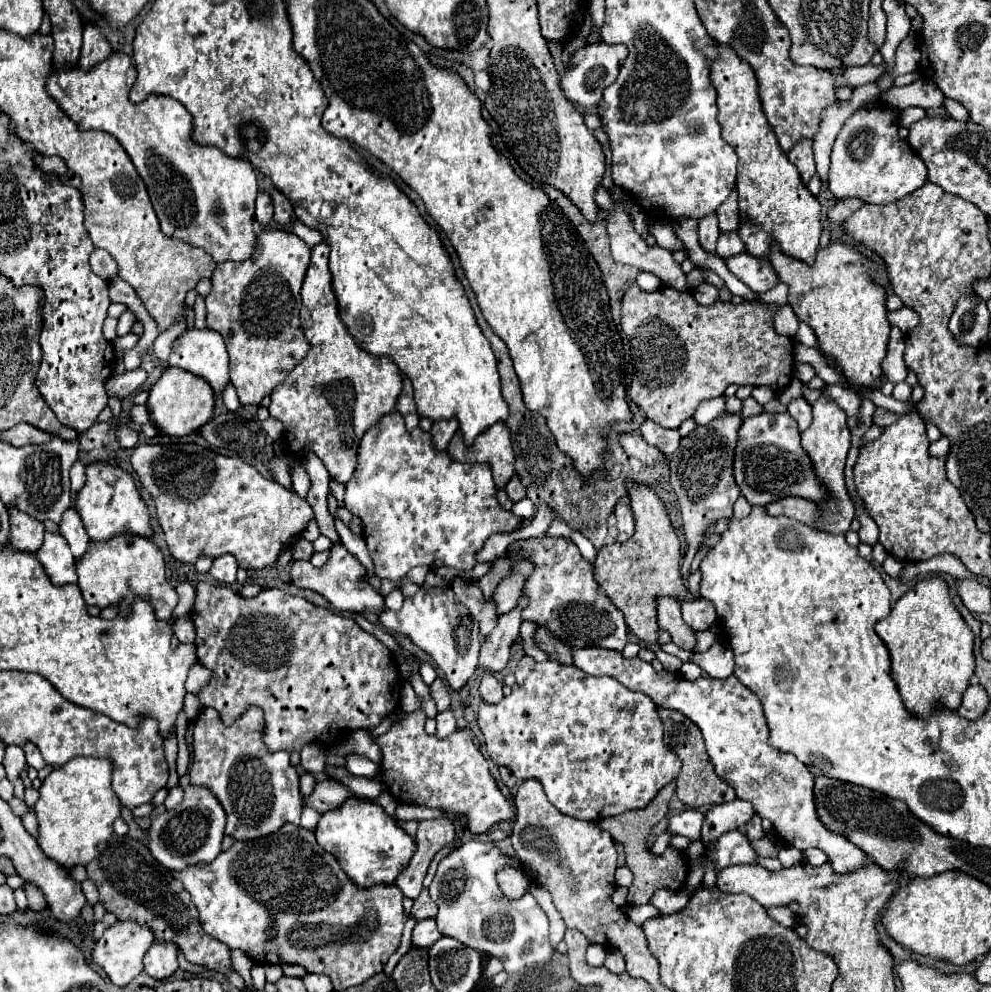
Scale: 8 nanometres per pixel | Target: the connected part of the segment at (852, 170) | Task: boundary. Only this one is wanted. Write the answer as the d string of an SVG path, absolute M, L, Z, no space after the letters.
M880 103L884 107L864 109L856 111L846 123L840 135L836 137L836 143L832 147L832 165L830 165L830 185L828 189L836 199L850 199L856 197L864 203L874 205L888 205L892 201L898 201L918 187L926 183L926 165L918 157L918 153L898 137L898 111L888 107L886 103Z

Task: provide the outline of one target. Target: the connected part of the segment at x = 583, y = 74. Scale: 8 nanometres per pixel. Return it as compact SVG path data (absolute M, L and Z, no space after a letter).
M592 43L586 49L574 53L572 67L568 67L566 73L562 75L562 89L564 89L566 97L572 103L578 103L582 107L598 105L604 87L614 83L614 79L618 77L618 71L620 71L626 57L628 57L628 47L624 47L624 45L606 45L606 43Z

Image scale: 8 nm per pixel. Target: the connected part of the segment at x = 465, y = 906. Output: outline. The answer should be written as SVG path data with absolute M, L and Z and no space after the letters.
M470 839L438 863L428 891L438 905L436 923L442 935L458 939L486 957L500 959L504 971L516 973L524 967L550 961L556 949L548 939L548 917L536 899L530 893L520 901L510 901L502 895L496 881L496 873L502 867L510 867L510 859L496 843Z

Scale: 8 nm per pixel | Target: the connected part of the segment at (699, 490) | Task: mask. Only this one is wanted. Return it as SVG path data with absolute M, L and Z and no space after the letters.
M722 415L710 425L698 425L696 431L682 439L682 447L670 459L670 483L678 495L680 511L686 531L686 559L688 563L698 553L700 545L706 539L706 529L718 519L732 517L732 505L740 497L738 485L732 477L734 463L734 443L738 443L738 427L742 419L738 415Z

